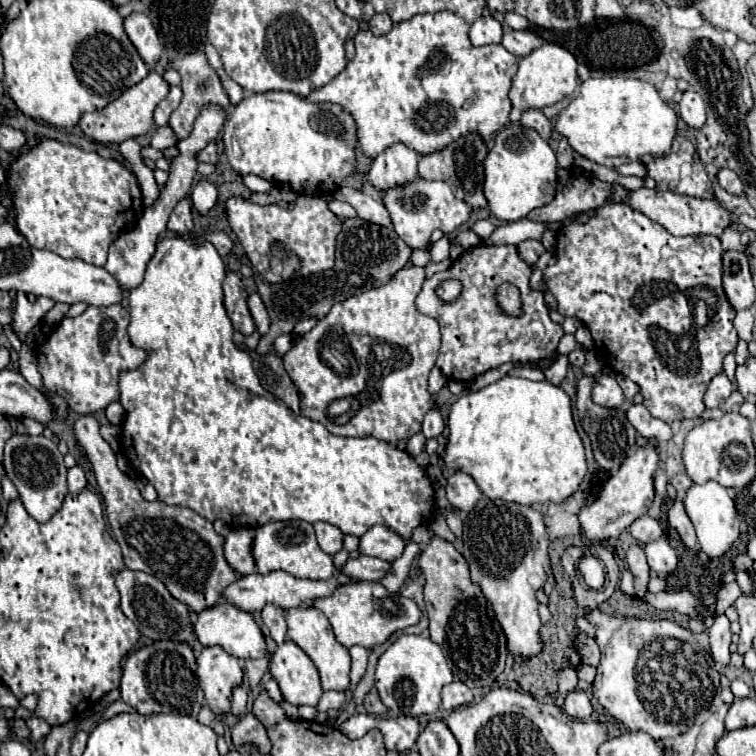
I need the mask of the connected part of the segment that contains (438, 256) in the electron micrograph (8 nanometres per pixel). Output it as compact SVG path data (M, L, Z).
M447 237L439 239L439 241L433 245L433 251L431 251L431 261L439 263L439 261L447 259L447 257L449 257L449 247L451 247L451 243L449 243L449 239L447 239Z

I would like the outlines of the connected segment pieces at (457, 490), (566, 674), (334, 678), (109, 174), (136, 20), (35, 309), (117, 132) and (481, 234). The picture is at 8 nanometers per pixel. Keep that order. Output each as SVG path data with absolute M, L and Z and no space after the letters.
M455 471L449 479L447 479L447 499L451 501L451 505L455 505L459 511L469 513L475 503L481 499L481 491L477 487L477 483L461 471Z
M561 669L557 675L557 687L559 693L569 693L577 689L577 675L575 669Z
M313 607L289 609L289 613L287 613L287 625L289 625L287 637L291 641L295 641L311 657L311 661L319 669L323 691L347 691L349 689L351 657L349 657L347 649L335 639L331 623L327 621L327 617L321 611L313 609Z
M41 139L41 143L37 147L33 147L29 153L23 153L19 155L11 167L7 169L7 187L9 187L9 193L11 193L11 199L13 199L13 207L15 207L15 223L17 223L17 231L27 239L27 243L35 249L47 249L47 251L53 251L65 259L83 259L85 263L91 263L91 265L99 265L103 267L105 265L105 259L107 259L107 251L111 247L111 243L121 235L125 233L129 227L133 227L135 223L135 217L141 215L141 207L143 207L143 199L141 199L141 189L137 185L137 179L135 175L123 165L119 163L117 159L101 159L97 153L89 153L89 151L83 151L75 145L63 145L55 139Z
M131 13L125 17L125 31L139 51L141 59L147 63L147 67L153 67L163 51L163 45L159 43L157 29L153 27L151 19L145 13Z
M17 293L13 329L17 331L17 335L21 337L21 341L25 341L27 333L43 319L43 315L45 315L53 305L55 305L53 299L37 297L37 301L31 303L31 301L27 301L27 297L25 297L23 293Z
M151 71L143 81L129 87L121 97L111 101L105 109L83 113L79 119L79 127L87 137L91 137L99 143L111 143L111 145L117 145L117 143L137 137L137 135L145 135L153 125L153 109L167 95L167 91L169 91L169 85L165 83L165 79L161 75L157 75L155 71Z
M477 221L477 223L473 225L473 231L477 233L477 237L479 237L481 241L487 241L489 235L493 233L493 229L495 229L495 225L491 225L489 221Z

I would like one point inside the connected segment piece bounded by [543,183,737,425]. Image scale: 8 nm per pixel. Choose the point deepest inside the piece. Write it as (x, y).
(654, 303)

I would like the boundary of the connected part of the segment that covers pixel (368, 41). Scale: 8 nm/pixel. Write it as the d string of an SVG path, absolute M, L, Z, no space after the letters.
M451 11L415 15L403 23L395 23L393 29L381 37L375 37L369 29L361 29L353 37L355 57L331 83L315 89L307 101L327 101L343 107L343 111L355 119L361 151L369 159L375 159L395 141L405 143L419 155L427 155L443 149L469 131L477 131L485 137L493 135L509 121L509 91L517 73L517 57L503 45L473 47L467 31L469 23Z

